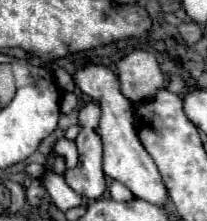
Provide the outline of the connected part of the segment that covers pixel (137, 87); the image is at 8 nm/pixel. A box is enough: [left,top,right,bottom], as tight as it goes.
[118,51,164,101]

